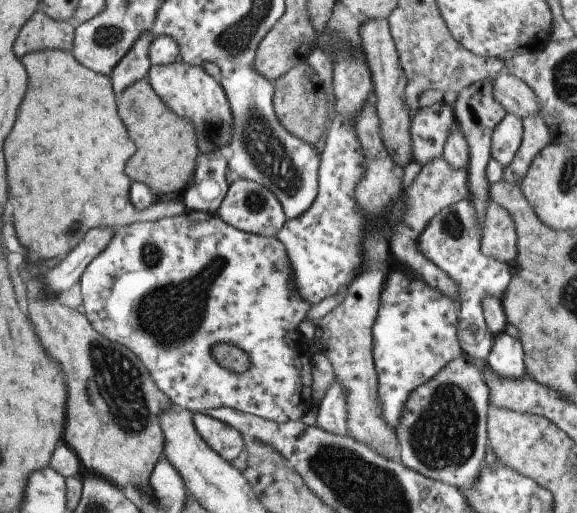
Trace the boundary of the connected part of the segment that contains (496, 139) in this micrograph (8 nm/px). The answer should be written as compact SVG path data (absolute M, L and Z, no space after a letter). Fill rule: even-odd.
M506 113L491 134L491 156L506 168L523 141L523 122L515 114Z

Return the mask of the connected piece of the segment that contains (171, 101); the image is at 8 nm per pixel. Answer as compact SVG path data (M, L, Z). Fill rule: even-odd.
M176 60L172 64L152 65L148 79L157 95L178 115L195 124L200 153L211 153L229 144L233 129L231 108L221 83L197 67Z

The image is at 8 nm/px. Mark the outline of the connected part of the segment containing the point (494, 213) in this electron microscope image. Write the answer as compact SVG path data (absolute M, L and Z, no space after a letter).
M489 200L482 228L481 251L487 257L514 262L517 255L516 223L500 204Z

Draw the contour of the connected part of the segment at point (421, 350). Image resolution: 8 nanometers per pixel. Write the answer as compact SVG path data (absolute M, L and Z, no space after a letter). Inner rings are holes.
M400 270L387 274L380 296L373 326L373 361L379 376L381 417L396 434L409 392L463 355L457 337L458 304L420 277L409 278Z

